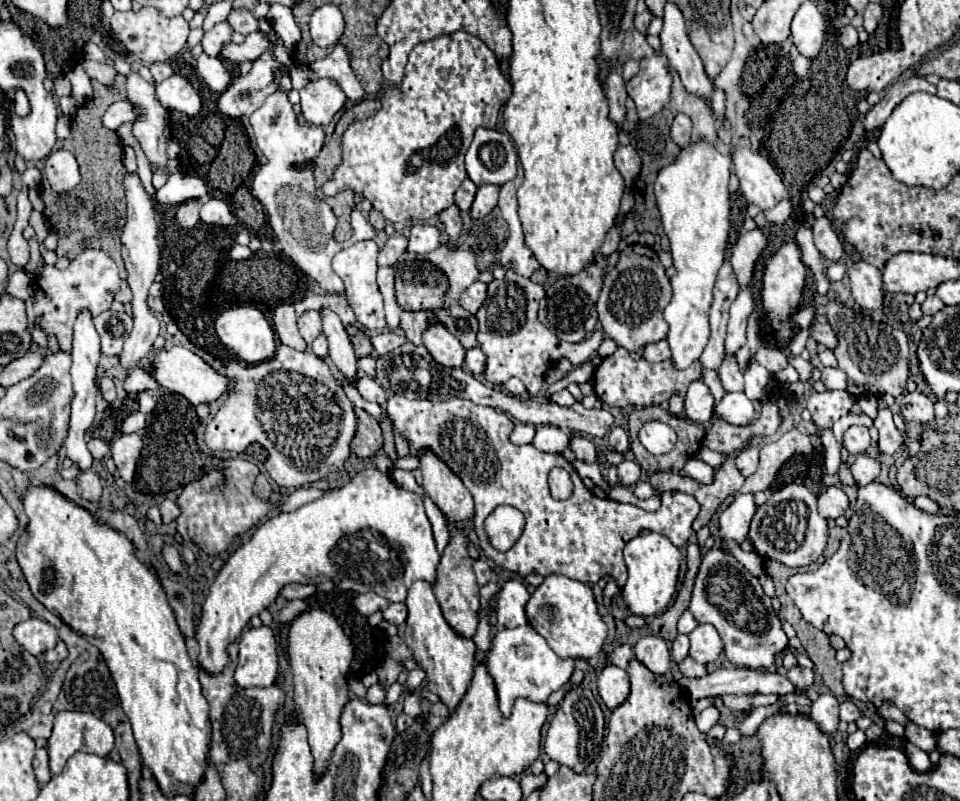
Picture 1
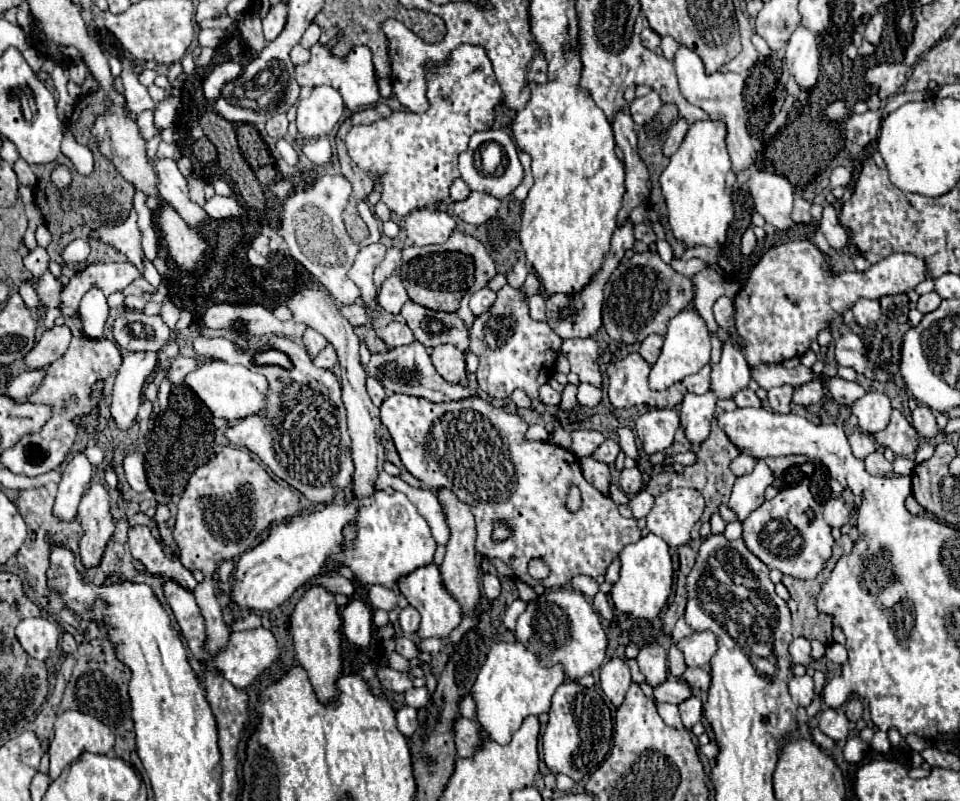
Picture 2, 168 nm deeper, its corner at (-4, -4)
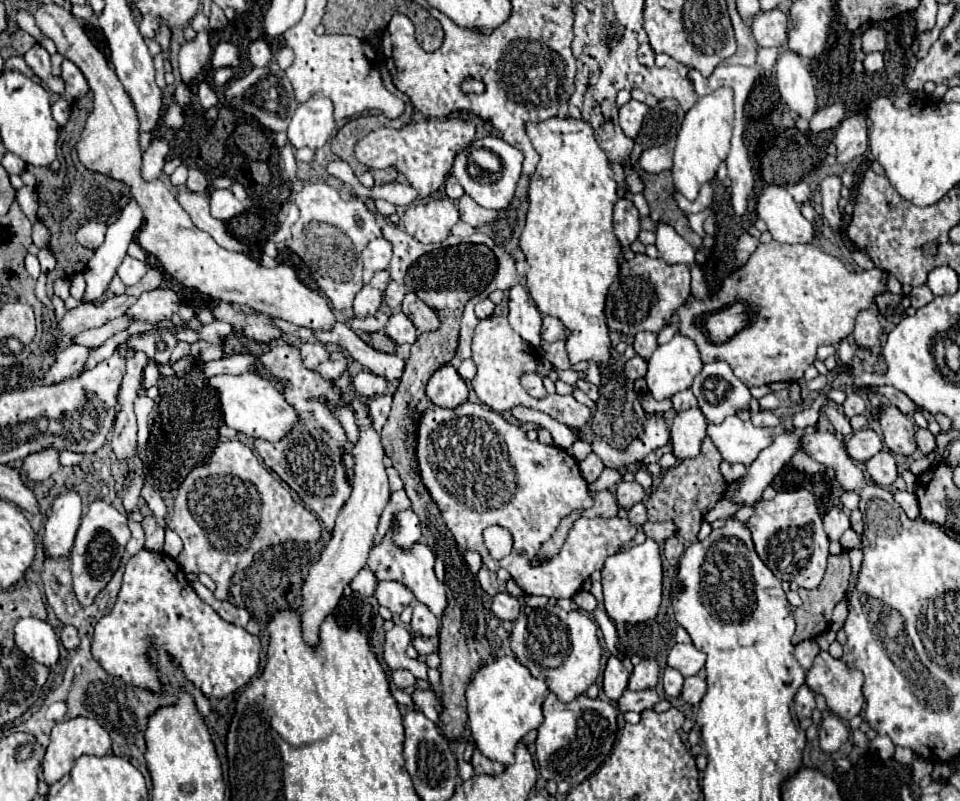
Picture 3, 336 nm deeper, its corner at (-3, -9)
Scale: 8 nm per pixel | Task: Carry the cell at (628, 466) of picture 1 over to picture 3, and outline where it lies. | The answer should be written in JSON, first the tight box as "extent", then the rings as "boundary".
{"extent":[615,482,645,510],"boundary":[[[619,482],[617,490],[615,490],[615,498],[621,508],[629,510],[631,506],[635,506],[637,502],[641,502],[645,498],[645,490],[637,482]]]}

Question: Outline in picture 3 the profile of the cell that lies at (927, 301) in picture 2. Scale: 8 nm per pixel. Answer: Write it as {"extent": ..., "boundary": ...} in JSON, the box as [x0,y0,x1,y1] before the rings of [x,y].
{"extent":[909,284,933,308],"boundary":[[[923,284],[923,286],[915,286],[911,290],[909,298],[911,298],[911,306],[913,308],[921,308],[921,306],[925,306],[925,302],[931,302],[933,300],[933,292]]]}

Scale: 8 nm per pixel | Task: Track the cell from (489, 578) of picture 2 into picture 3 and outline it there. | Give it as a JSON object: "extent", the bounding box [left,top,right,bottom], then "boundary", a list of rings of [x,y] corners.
{"extent":[491,592,521,622],"boundary":[[[499,592],[495,598],[493,598],[493,604],[491,604],[491,610],[493,614],[499,618],[499,620],[509,620],[513,622],[519,612],[521,612],[521,604],[517,598],[505,594],[505,592]]]}

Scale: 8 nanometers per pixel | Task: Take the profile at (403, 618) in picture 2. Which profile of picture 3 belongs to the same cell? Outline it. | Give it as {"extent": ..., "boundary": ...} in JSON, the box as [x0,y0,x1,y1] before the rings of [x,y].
{"extent":[411,602,439,636],"boundary":[[[421,602],[413,606],[413,620],[411,620],[411,632],[419,636],[437,636],[439,634],[439,618]]]}

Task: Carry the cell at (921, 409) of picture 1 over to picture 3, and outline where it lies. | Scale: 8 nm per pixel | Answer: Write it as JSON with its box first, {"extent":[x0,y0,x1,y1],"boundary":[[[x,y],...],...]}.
{"extent":[917,428,935,456],"boundary":[[[919,428],[919,430],[917,430],[917,448],[919,448],[925,456],[929,456],[929,454],[935,450],[935,436],[933,436],[929,430]]]}

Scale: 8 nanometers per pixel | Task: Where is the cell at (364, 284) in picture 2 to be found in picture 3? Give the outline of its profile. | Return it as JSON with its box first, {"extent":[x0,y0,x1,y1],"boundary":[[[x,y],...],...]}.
{"extent":[363,238,391,282],"boundary":[[[375,238],[367,244],[363,252],[363,282],[369,282],[375,272],[387,270],[391,262],[391,242],[385,238]]]}

